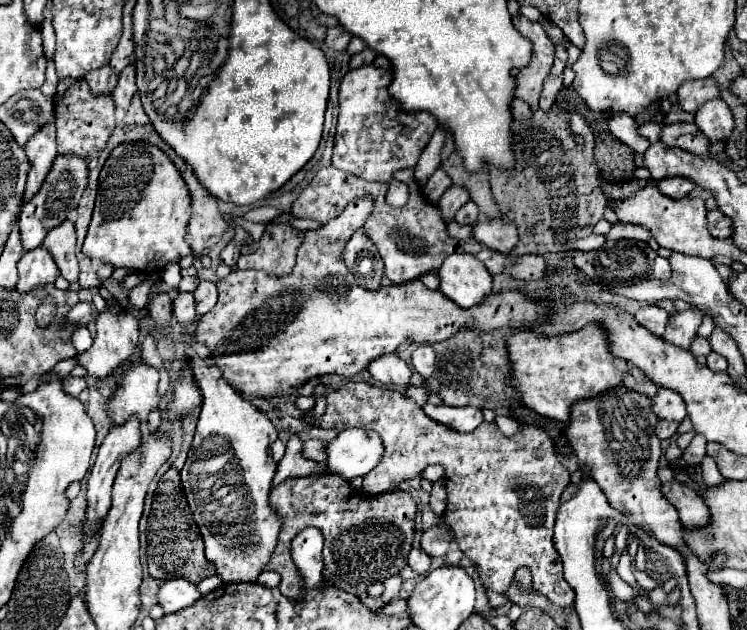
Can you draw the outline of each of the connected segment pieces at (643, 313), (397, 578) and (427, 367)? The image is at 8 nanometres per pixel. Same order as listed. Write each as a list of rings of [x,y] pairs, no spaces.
[[[645,307],[645,309],[639,309],[635,313],[635,319],[645,329],[649,329],[651,333],[655,333],[657,337],[663,335],[663,331],[667,327],[667,317],[669,317],[669,313],[665,313],[665,309],[659,309],[659,307]]]
[[[393,575],[393,577],[389,577],[389,579],[385,581],[385,593],[383,593],[381,599],[383,599],[385,603],[397,599],[397,595],[399,595],[399,591],[401,591],[401,585],[403,585],[401,575]]]
[[[419,345],[411,353],[411,367],[423,377],[429,379],[435,371],[435,353],[431,345]]]

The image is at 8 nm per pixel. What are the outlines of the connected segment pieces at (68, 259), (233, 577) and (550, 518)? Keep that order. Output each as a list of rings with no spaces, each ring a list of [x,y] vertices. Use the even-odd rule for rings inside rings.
[[[69,219],[47,233],[43,247],[51,251],[61,275],[71,283],[77,281],[79,263],[75,257],[75,227]]]
[[[183,331],[183,337],[185,357],[191,357],[191,369],[203,393],[203,407],[189,457],[181,471],[181,483],[193,519],[205,541],[205,557],[215,565],[219,579],[223,583],[255,583],[257,577],[265,571],[267,561],[271,561],[271,553],[275,551],[279,529],[283,525],[279,511],[269,503],[269,489],[277,471],[277,461],[271,457],[271,443],[277,439],[277,429],[265,413],[261,413],[253,403],[241,397],[239,391],[231,389],[227,381],[223,381],[219,369],[211,365],[211,353],[207,353],[203,345],[195,345],[195,337],[191,337],[191,333]]]
[[[349,381],[339,389],[323,387],[321,395],[325,397],[327,407],[321,421],[315,423],[317,427],[343,429],[343,425],[361,425],[365,429],[377,431],[383,439],[385,455],[381,463],[363,477],[363,491],[367,495],[373,497],[379,493],[387,493],[395,489],[401,481],[421,475],[421,471],[431,463],[443,465],[445,485],[449,493],[443,521],[455,533],[459,549],[477,565],[481,583],[497,593],[505,593],[509,589],[509,583],[513,581],[515,571],[519,567],[529,567],[535,589],[543,593],[551,603],[559,607],[569,607],[573,603],[571,587],[563,579],[561,557],[553,545],[555,515],[561,503],[561,493],[569,485],[569,471],[557,461],[553,443],[545,431],[533,425],[525,425],[525,431],[519,431],[513,437],[505,437],[495,423],[481,423],[471,433],[459,433],[429,419],[423,409],[403,393],[381,389],[363,381]]]

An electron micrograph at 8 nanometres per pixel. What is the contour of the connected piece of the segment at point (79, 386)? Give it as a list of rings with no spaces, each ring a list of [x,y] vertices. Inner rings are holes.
[[[67,375],[63,379],[63,389],[67,389],[67,393],[71,393],[71,397],[77,397],[85,387],[87,387],[87,381],[83,377],[71,377],[71,375]]]

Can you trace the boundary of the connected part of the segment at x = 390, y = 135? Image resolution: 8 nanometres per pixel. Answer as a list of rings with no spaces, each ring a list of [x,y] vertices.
[[[363,65],[359,69],[349,69],[341,79],[339,89],[339,115],[337,115],[337,133],[335,133],[335,149],[333,149],[333,167],[353,173],[365,181],[391,181],[393,173],[399,169],[413,169],[419,161],[419,155],[427,147],[431,135],[437,129],[437,119],[429,113],[407,113],[401,105],[389,97],[389,83],[393,81],[393,73],[383,67]]]

